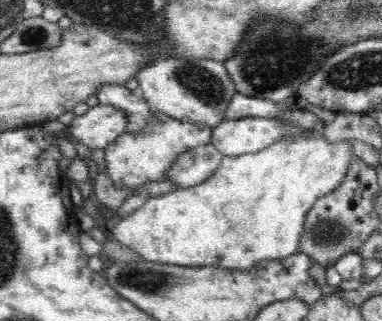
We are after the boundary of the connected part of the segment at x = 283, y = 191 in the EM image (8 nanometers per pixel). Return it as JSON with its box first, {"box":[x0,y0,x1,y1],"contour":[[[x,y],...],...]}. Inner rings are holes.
{"box":[110,134,355,272],"contour":[[[325,134],[311,137],[288,137],[282,139],[279,143],[269,146],[267,149],[251,154],[241,154],[241,156],[224,156],[219,168],[207,178],[203,184],[197,186],[189,186],[189,188],[176,189],[164,195],[157,195],[156,197],[147,197],[146,202],[131,212],[128,217],[118,218],[114,221],[110,235],[122,242],[131,250],[137,252],[142,260],[149,262],[157,262],[161,264],[171,264],[177,266],[218,266],[219,268],[226,268],[227,270],[238,270],[239,272],[247,272],[251,268],[255,268],[257,264],[261,264],[263,260],[283,260],[291,254],[299,251],[299,240],[303,234],[303,226],[305,226],[305,216],[307,212],[315,206],[317,198],[325,196],[328,192],[335,190],[337,186],[343,182],[347,174],[350,160],[355,157],[351,142],[342,141],[339,143],[327,143],[325,141]]]}

